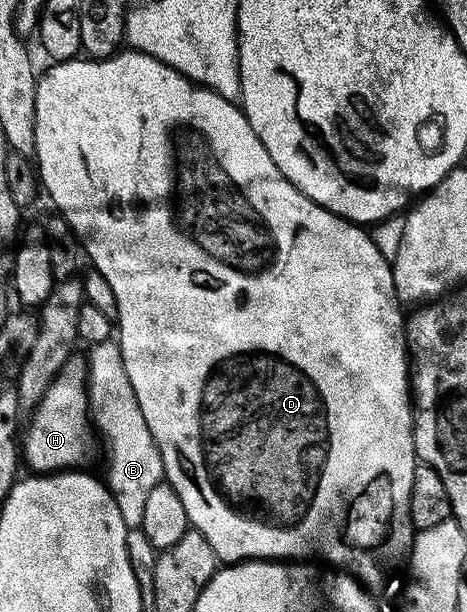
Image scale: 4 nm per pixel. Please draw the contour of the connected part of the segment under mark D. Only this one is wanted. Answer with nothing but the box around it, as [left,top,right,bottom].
[33,50,419,590]

